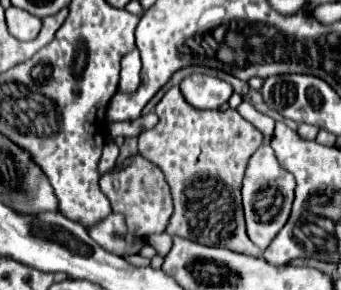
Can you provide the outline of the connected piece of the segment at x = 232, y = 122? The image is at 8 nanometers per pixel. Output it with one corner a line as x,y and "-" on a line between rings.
178,87
166,91
156,105
156,115
160,121
154,129
140,135
138,151
164,171
172,187
174,213
166,231
202,245
224,247
244,255
260,255
262,251
256,249
246,235
240,187
248,159
264,141
262,133
236,109
194,109
184,101

